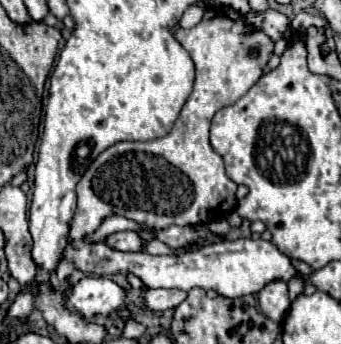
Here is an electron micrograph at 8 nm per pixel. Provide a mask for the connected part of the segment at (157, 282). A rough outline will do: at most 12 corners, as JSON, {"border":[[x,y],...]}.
{"border":[[263,239],[217,241],[185,255],[123,253],[69,241],[91,275],[147,287],[253,295],[299,271]]}

